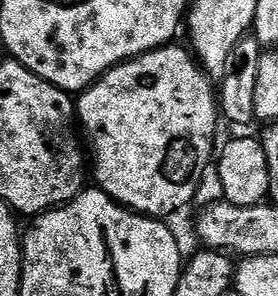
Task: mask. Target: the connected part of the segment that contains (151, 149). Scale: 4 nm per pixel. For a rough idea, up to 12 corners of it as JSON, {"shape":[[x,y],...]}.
{"shape":[[172,42],[77,96],[94,183],[143,216],[198,194],[216,85]]}

